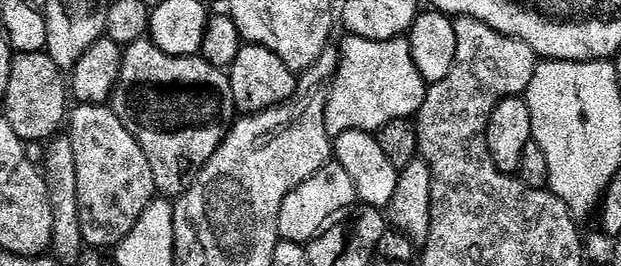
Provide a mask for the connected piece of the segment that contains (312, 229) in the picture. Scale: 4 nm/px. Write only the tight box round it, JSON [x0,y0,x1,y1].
[278,160,357,244]

